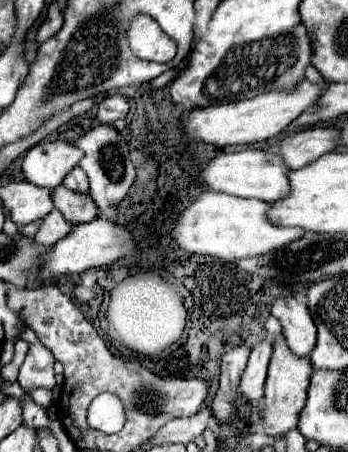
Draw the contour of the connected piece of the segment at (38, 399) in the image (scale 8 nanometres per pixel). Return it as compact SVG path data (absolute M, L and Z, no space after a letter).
M36 388L36 390L32 390L30 395L34 402L43 407L48 408L53 402L53 393L51 390L44 390L44 388Z

